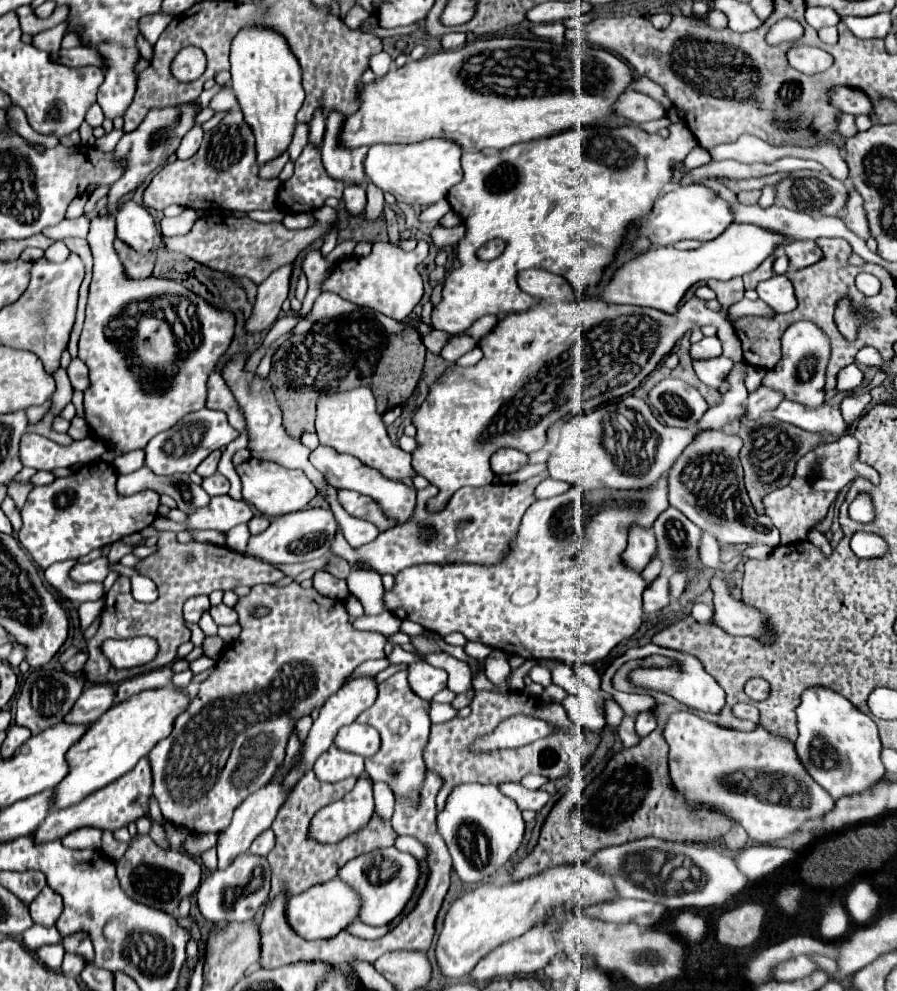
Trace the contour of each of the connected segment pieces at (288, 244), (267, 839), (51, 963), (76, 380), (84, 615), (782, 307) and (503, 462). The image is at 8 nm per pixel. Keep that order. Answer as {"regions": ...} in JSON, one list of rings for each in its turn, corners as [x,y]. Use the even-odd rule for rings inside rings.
{"regions":[[[[324,206],[314,212],[314,224],[302,230],[288,230],[282,222],[254,222],[250,218],[236,218],[232,214],[206,214],[198,218],[192,230],[184,236],[166,238],[162,236],[164,248],[170,252],[180,252],[192,258],[198,264],[204,264],[212,270],[230,272],[236,276],[248,276],[256,284],[262,284],[268,274],[284,264],[294,262],[306,248],[310,248],[316,240],[324,238],[328,230],[338,226],[338,212],[330,206]]],[[[266,830],[264,834],[260,834],[252,846],[250,846],[250,852],[256,854],[256,856],[266,856],[274,846],[274,832],[272,830]]],[[[54,944],[54,946],[42,946],[40,951],[36,952],[39,960],[44,962],[48,968],[59,972],[64,958],[64,946]]],[[[72,358],[72,362],[68,364],[68,378],[72,382],[72,388],[78,390],[78,392],[86,392],[88,386],[90,386],[90,380],[88,380],[88,366],[78,360],[78,358]]],[[[105,597],[96,602],[82,603],[78,608],[80,625],[83,630],[87,629],[101,612],[105,604]]],[[[776,274],[770,280],[760,282],[756,286],[756,292],[760,300],[764,300],[774,312],[792,312],[798,306],[792,282],[786,278],[786,274]]],[[[500,448],[492,454],[490,464],[492,464],[494,474],[510,474],[510,472],[516,472],[518,468],[522,468],[526,464],[526,460],[528,460],[528,456],[520,450]]]]}

